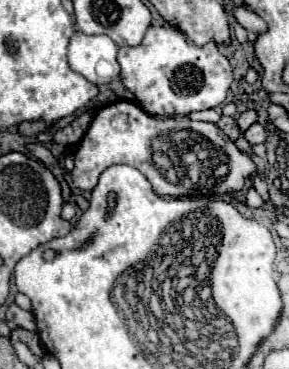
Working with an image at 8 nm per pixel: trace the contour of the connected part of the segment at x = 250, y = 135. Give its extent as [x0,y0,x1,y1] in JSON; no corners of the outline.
[243,123,265,145]

